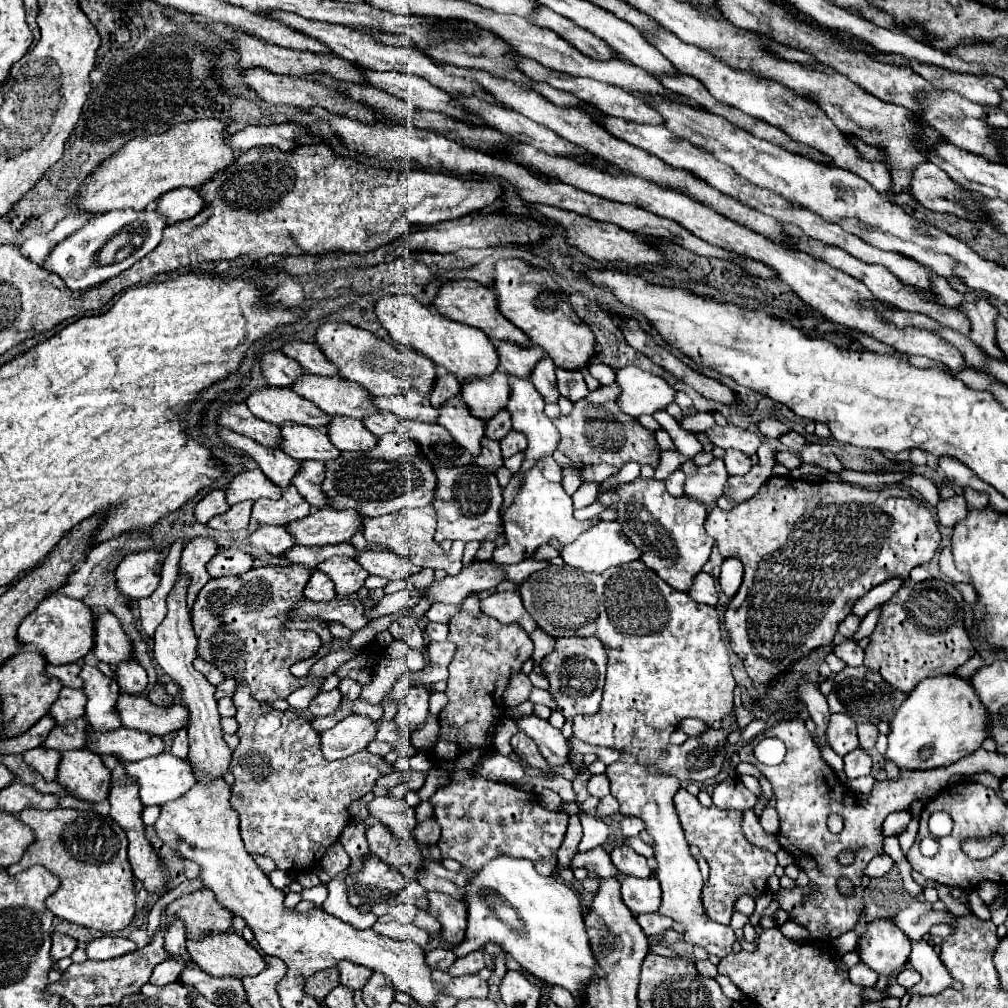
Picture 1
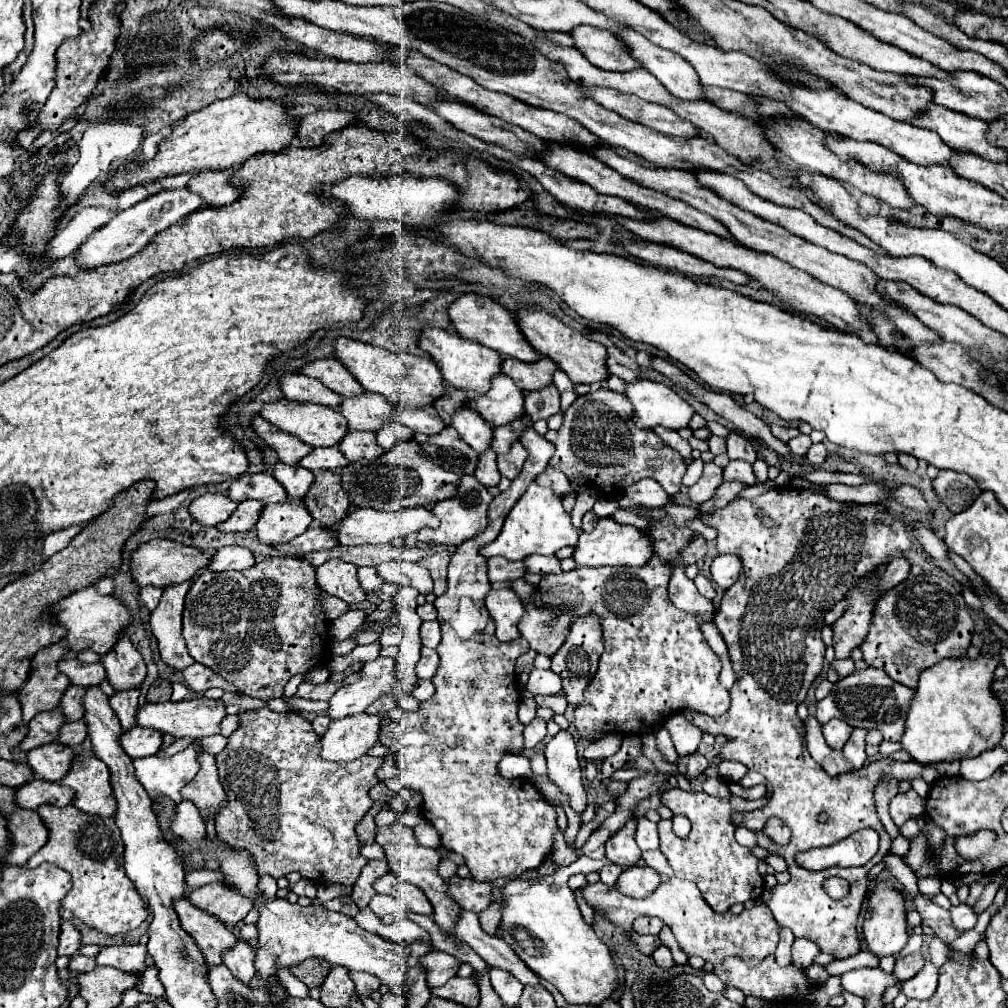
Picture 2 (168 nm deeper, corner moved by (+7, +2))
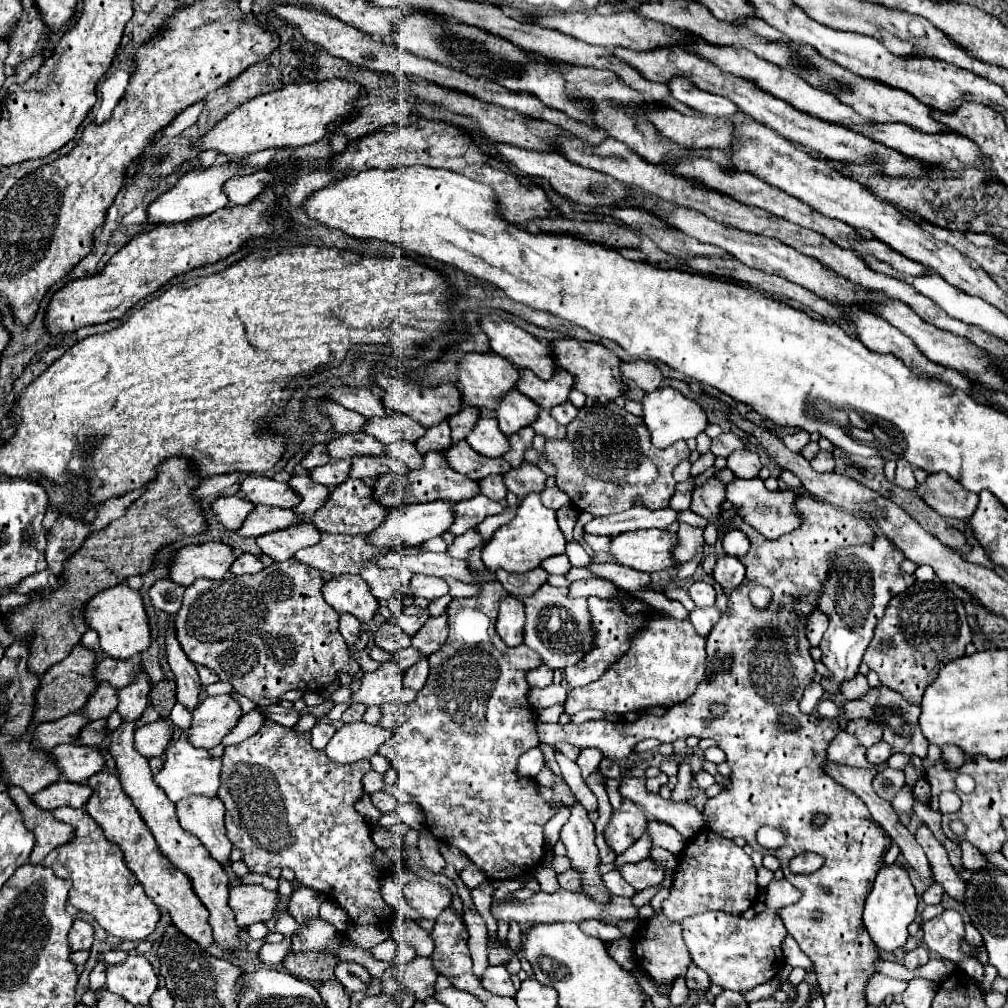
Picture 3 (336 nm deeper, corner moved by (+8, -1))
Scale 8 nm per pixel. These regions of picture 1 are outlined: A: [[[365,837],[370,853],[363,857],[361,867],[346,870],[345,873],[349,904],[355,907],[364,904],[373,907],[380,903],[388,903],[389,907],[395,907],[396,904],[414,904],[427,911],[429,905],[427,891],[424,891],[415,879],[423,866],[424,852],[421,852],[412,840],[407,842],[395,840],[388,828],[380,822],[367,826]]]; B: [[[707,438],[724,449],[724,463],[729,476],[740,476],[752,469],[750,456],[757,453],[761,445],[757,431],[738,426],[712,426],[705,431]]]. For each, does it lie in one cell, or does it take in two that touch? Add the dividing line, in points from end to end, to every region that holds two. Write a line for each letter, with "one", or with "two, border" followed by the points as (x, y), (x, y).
A: two, border (370, 853), (396, 867), (405, 877), (414, 879)
B: two, border (724, 450), (726, 448), (733, 448), (743, 451), (749, 457)

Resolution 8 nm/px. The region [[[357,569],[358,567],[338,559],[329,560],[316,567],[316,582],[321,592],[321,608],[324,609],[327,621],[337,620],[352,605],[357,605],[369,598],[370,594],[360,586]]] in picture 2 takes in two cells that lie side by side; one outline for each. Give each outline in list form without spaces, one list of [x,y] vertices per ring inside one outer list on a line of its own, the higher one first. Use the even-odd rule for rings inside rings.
[[[338,559],[316,567],[316,582],[320,592],[340,598],[350,606],[363,602],[370,594],[360,586],[357,569],[358,567]]]
[[[321,592],[321,608],[324,609],[325,617],[327,621],[337,620],[342,614],[345,614],[351,607],[350,604],[346,604],[344,600],[335,598],[326,592]]]

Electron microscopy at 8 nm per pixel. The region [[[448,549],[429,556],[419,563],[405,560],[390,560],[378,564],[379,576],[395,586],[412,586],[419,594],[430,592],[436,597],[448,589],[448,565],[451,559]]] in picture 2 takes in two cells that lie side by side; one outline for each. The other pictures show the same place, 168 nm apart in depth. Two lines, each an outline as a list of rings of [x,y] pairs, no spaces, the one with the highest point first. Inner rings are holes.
[[[448,549],[443,550],[434,555],[429,556],[423,561],[419,562],[419,565],[427,568],[429,571],[433,582],[434,589],[432,590],[433,594],[436,597],[442,596],[445,594],[448,589],[448,565],[451,559],[451,554]]]
[[[390,560],[378,564],[379,576],[395,586],[412,586],[419,594],[427,596],[434,589],[433,579],[427,568],[419,563],[405,560]]]

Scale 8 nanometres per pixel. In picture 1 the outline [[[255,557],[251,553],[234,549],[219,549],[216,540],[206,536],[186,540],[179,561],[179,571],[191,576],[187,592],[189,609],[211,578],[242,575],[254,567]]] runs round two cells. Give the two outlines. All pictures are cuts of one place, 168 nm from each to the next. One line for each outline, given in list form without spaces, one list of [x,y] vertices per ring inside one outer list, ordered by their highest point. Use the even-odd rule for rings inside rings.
[[[198,536],[186,540],[182,559],[179,561],[179,571],[191,576],[190,587],[188,587],[187,592],[189,609],[193,607],[200,589],[211,580],[206,566],[218,552],[219,546],[216,540],[208,536]]]
[[[219,549],[206,568],[211,578],[242,575],[254,567],[255,557],[251,553],[234,549]]]

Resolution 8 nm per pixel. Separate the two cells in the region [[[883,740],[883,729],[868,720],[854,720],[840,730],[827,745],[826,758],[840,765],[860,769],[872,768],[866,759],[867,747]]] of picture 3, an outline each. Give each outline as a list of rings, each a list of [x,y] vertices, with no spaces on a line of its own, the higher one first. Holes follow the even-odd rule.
[[[868,720],[850,721],[846,730],[856,736],[859,745],[863,745],[865,748],[871,747],[878,740],[883,740],[883,729],[876,724],[871,724]]]
[[[842,729],[829,741],[826,758],[840,765],[868,769],[872,765],[866,759],[866,751],[867,748],[859,745],[856,736]]]

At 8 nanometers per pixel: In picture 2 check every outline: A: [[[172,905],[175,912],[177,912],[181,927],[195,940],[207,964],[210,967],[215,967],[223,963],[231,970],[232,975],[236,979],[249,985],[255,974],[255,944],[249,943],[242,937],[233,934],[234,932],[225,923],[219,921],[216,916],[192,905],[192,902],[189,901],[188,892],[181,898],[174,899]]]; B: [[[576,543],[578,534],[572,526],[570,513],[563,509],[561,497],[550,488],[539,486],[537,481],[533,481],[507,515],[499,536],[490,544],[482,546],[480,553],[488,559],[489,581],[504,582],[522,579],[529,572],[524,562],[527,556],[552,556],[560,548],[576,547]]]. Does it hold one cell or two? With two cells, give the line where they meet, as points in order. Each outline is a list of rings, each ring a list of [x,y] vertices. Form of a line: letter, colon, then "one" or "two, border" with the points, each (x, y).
A: two, border (237, 936), (235, 944), (221, 955), (222, 962)
B: two, border (488, 559), (498, 555), (507, 559), (523, 561)

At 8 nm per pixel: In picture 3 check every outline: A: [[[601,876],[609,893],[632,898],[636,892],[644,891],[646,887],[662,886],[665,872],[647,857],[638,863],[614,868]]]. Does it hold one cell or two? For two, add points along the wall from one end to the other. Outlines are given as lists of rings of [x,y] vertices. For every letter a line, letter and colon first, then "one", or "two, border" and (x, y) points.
A: two, border (619, 868), (619, 874), (637, 891)

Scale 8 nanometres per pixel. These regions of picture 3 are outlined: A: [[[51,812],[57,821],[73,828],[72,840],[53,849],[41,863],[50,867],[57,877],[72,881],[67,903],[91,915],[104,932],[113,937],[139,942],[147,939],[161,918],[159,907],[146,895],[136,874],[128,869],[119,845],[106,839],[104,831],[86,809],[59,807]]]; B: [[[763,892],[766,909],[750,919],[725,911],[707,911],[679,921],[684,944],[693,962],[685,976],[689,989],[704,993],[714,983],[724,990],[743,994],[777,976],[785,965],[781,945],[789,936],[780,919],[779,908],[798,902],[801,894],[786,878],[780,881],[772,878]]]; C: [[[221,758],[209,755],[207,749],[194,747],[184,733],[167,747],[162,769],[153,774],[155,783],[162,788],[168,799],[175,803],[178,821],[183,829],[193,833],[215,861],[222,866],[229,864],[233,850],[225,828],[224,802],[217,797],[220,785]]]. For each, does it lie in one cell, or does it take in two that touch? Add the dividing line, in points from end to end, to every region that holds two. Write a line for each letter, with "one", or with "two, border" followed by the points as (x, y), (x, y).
A: one
B: two, border (693, 961), (705, 972), (711, 982)
C: two, border (216, 796), (191, 793), (182, 797), (175, 804)

